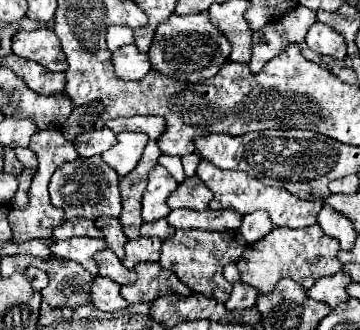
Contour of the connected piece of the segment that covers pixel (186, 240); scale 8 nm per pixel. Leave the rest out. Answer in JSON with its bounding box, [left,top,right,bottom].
[159,229,247,303]

